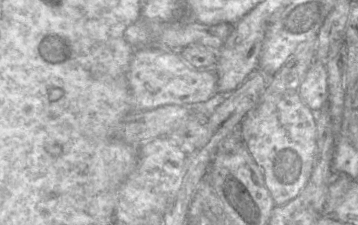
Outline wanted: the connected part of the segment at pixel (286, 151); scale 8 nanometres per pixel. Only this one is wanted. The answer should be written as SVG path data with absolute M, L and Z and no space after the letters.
M297 91L287 92L277 103L258 103L240 123L243 143L260 168L275 206L294 199L307 184L316 153L316 114L302 101Z

